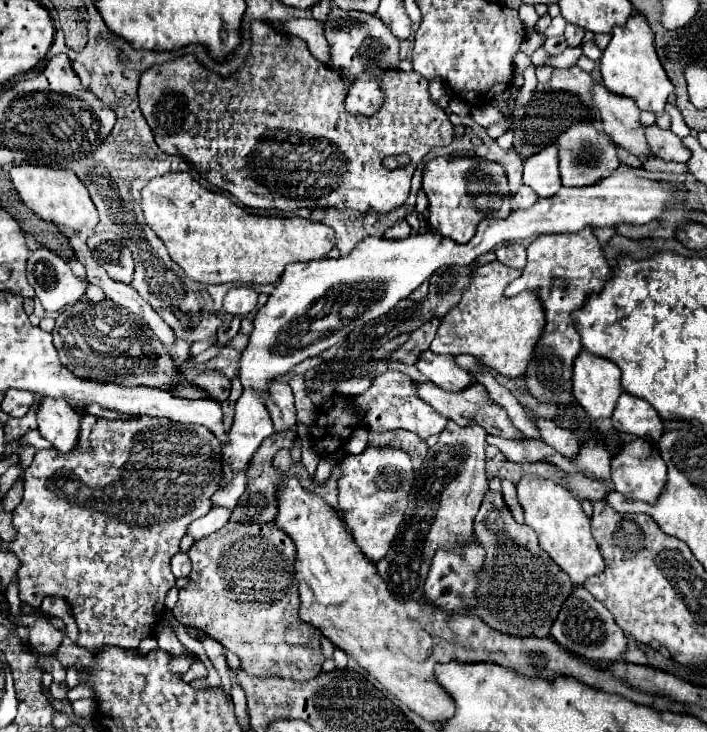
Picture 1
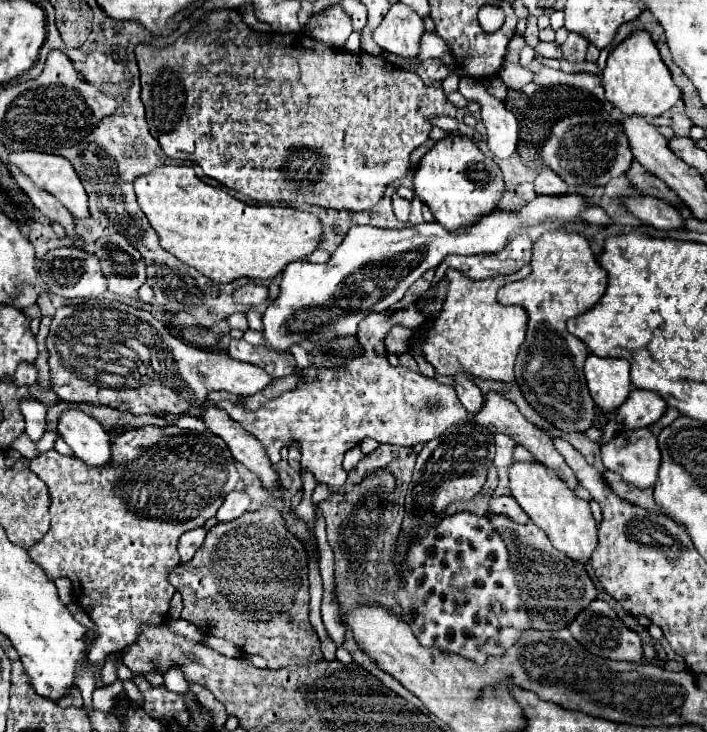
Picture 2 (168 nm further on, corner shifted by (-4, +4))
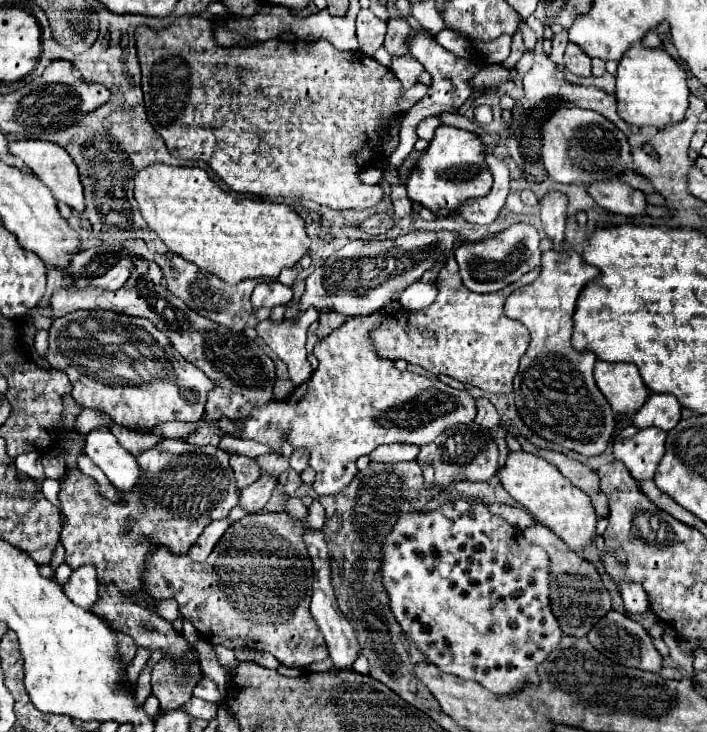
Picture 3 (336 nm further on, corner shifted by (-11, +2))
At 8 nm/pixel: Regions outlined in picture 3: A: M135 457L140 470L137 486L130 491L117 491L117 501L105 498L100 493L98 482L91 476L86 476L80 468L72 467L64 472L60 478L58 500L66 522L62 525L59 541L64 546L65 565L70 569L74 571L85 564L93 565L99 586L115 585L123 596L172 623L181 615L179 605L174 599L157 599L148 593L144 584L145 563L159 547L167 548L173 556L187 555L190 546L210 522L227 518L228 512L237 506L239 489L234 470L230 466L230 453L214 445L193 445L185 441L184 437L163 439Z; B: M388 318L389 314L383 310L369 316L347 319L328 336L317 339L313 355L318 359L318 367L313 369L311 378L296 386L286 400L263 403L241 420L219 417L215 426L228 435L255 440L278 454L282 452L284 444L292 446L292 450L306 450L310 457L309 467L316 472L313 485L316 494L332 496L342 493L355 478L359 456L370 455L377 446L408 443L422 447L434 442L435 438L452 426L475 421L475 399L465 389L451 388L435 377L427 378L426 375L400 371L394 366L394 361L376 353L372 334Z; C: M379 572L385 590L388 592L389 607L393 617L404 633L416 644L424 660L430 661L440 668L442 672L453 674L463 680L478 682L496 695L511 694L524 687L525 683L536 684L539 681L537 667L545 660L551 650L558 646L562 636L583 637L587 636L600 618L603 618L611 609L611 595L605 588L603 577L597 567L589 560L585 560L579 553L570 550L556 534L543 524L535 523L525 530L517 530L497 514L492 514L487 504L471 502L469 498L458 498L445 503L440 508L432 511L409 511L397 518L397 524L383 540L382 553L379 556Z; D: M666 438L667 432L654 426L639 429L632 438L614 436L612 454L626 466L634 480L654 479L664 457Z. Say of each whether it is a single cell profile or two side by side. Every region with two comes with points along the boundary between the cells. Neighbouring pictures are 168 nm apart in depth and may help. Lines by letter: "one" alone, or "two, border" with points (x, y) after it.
A: one
B: one
C: two, border (522, 531), (521, 533), (529, 542), (539, 545), (547, 554), (550, 608), (563, 634)
D: one

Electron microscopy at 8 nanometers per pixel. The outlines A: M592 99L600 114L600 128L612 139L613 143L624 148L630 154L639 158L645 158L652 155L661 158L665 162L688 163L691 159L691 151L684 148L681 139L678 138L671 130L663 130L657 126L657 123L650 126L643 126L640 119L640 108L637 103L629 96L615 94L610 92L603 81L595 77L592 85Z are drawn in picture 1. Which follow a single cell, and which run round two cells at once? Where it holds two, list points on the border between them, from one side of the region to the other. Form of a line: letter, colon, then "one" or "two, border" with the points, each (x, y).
A: two, border (643, 126), (642, 130), (646, 143), (652, 154)

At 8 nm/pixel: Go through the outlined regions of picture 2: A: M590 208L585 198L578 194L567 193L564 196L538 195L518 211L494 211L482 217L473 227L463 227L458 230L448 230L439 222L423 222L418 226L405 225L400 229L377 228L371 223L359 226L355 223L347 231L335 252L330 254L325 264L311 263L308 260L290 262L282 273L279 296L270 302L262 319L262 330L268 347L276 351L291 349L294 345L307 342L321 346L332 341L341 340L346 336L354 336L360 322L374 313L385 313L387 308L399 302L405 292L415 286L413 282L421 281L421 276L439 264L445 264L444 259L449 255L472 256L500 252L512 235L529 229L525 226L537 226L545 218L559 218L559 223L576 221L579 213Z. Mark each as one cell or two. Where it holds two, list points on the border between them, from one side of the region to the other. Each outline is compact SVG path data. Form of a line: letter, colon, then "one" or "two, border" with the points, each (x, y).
A: one

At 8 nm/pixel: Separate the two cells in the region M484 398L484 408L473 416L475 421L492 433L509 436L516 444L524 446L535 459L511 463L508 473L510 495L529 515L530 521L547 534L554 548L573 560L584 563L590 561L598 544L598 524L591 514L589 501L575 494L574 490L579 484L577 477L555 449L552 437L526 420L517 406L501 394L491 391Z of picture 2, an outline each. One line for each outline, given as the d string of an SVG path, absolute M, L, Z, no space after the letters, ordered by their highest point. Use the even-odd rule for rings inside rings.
M491 391L487 393L487 395L484 395L484 398L484 408L481 408L480 412L477 412L477 414L473 416L477 423L481 424L481 426L485 426L485 428L488 428L492 433L509 436L516 444L524 446L525 449L533 455L535 461L553 470L561 480L565 481L565 484L567 484L570 490L577 488L579 484L577 477L575 477L573 470L569 468L567 462L565 462L565 459L561 456L561 453L555 449L551 436L547 435L547 433L540 430L537 426L534 426L529 420L526 420L523 413L519 412L517 406L512 404L507 398L504 398L504 396L501 396L501 394Z
M535 460L511 463L508 485L510 495L529 515L530 521L547 534L554 548L573 560L590 561L598 544L598 524L591 514L589 501L579 498L553 470Z

